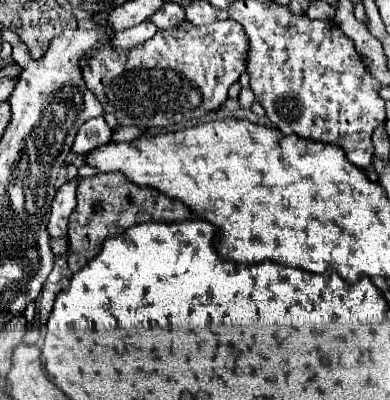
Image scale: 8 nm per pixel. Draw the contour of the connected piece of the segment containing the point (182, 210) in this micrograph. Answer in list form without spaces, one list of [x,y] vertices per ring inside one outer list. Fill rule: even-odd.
[[[108,172],[108,174],[96,174],[92,178],[84,178],[78,184],[78,206],[70,216],[70,228],[68,228],[68,240],[70,240],[70,252],[68,252],[68,264],[72,272],[82,270],[102,248],[102,242],[112,236],[120,236],[124,230],[144,224],[144,222],[182,222],[192,216],[190,208],[180,202],[164,196],[156,188],[140,188],[134,182],[128,182],[124,174],[120,172]],[[92,202],[100,204],[100,210],[92,214]]]

